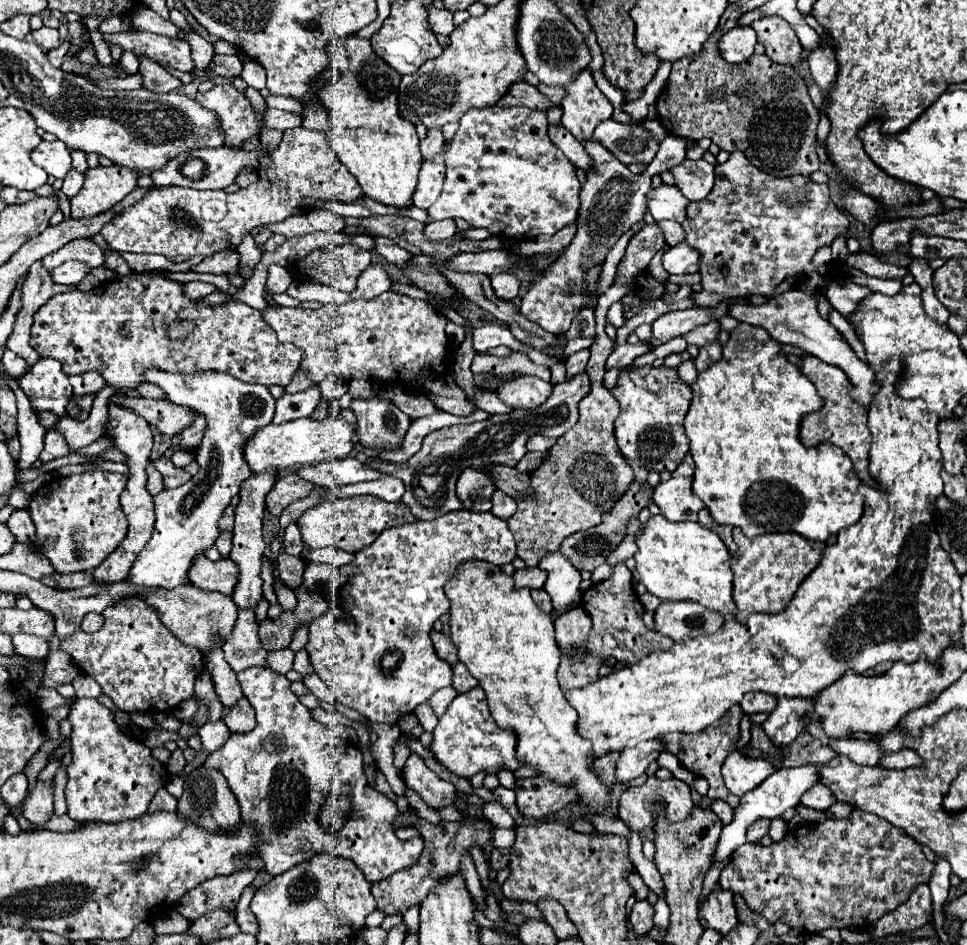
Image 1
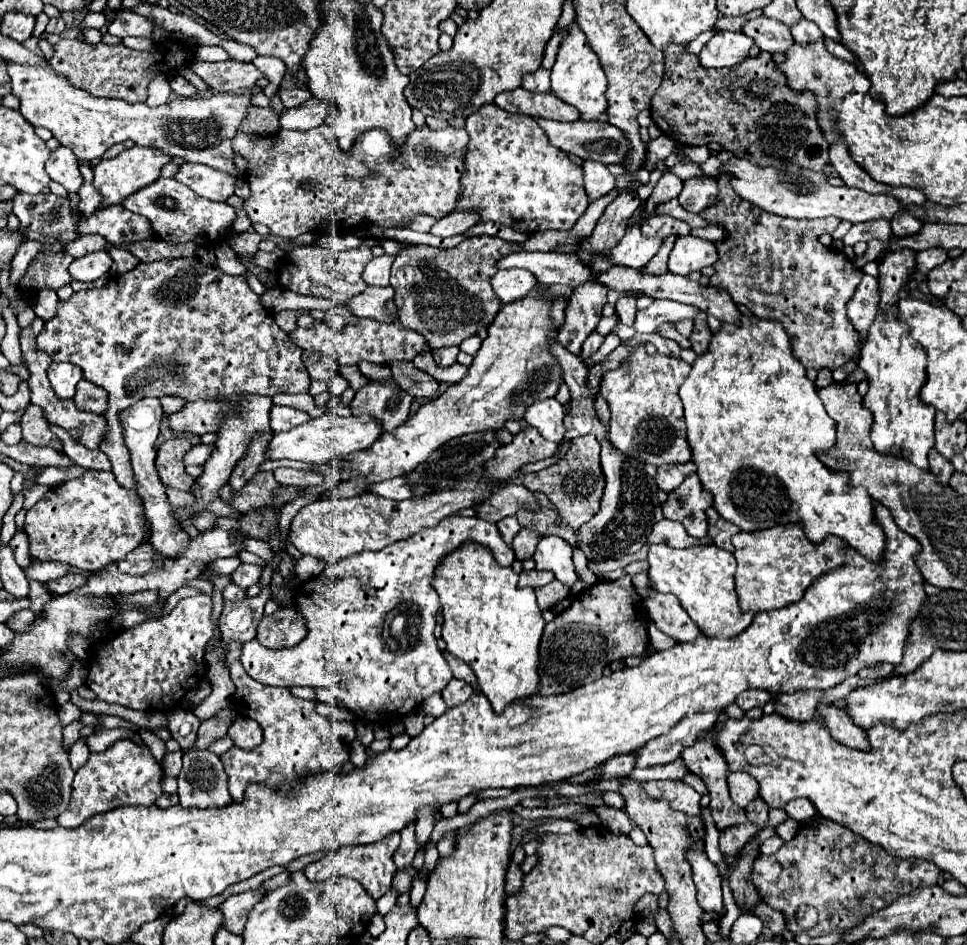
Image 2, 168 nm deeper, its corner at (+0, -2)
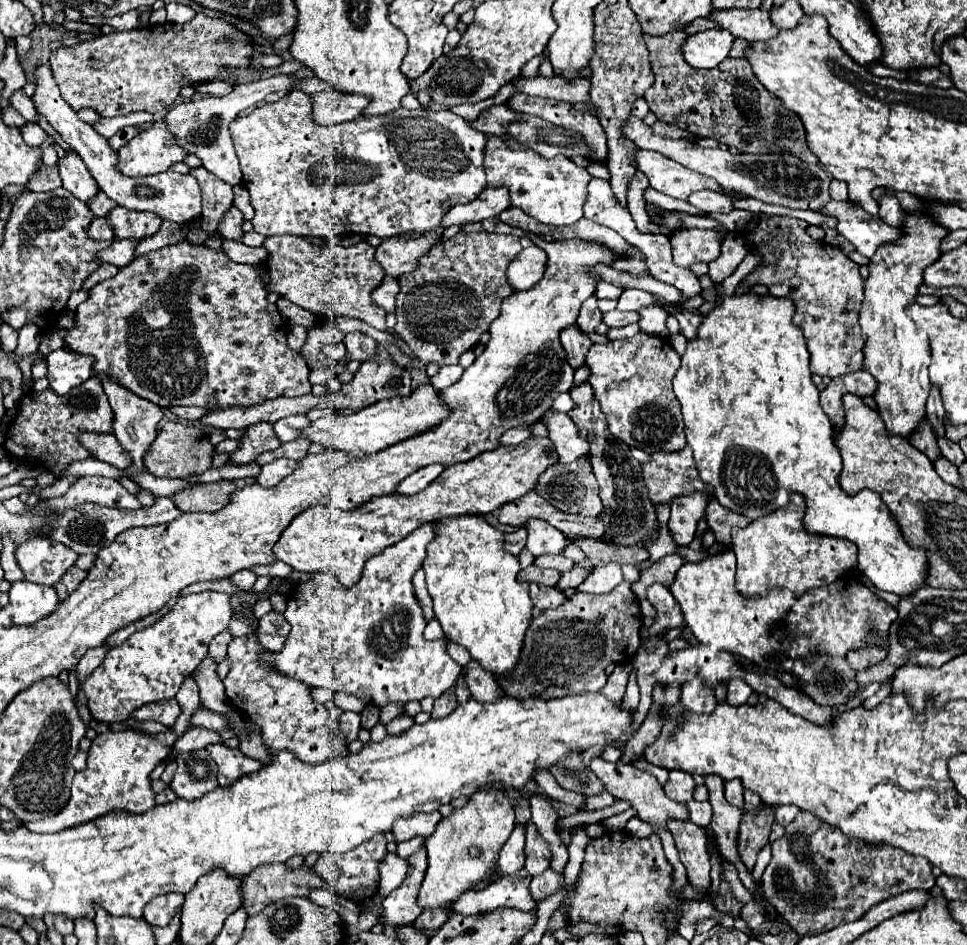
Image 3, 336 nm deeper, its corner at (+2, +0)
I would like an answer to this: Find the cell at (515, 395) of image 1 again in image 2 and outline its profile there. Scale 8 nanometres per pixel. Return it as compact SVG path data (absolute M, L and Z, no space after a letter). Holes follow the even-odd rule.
M556 398L540 400L526 410L524 418L530 426L534 426L546 440L560 444L564 440L564 408Z

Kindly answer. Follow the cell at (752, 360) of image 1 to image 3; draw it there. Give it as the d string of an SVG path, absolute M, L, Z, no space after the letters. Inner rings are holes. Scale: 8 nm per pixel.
M736 294L736 296L726 296L726 300L722 300L722 304L718 304L718 308L714 308L710 314L704 316L700 328L698 328L698 338L688 342L686 354L682 356L682 366L674 378L674 394L682 404L682 416L684 416L684 432L686 432L686 440L694 450L694 462L696 468L700 472L700 478L714 488L714 498L724 506L730 508L732 512L744 514L750 520L758 520L762 516L768 516L770 512L776 512L778 508L788 506L790 496L792 494L802 494L806 500L806 516L804 516L804 528L812 534L826 534L826 536L836 536L836 538L844 538L850 540L858 546L858 568L864 576L868 576L872 580L872 584L878 590L884 592L894 592L900 596L908 596L912 592L916 592L926 578L926 554L920 548L912 548L906 544L906 540L900 534L898 524L894 522L890 510L886 508L886 504L882 502L882 498L872 492L872 490L860 490L854 496L848 496L846 492L842 492L840 484L838 484L838 474L842 468L842 458L840 451L834 442L834 426L830 422L830 418L824 414L824 410L818 404L818 388L812 382L812 374L808 368L808 350L806 350L806 340L802 336L802 330L798 326L792 324L792 316L794 316L794 304L788 298L770 298L766 296L756 296L756 294Z

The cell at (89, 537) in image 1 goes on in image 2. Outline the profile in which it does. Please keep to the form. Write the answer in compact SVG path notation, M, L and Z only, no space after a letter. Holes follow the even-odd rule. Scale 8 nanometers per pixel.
M86 470L82 476L50 488L46 492L46 496L26 512L24 530L28 534L32 560L40 560L40 562L56 560L56 562L66 562L70 566L76 566L80 570L98 572L98 570L106 568L108 564L124 558L130 550L134 550L136 546L142 544L142 540L144 540L142 500L138 498L138 494L134 490L120 486L112 472Z

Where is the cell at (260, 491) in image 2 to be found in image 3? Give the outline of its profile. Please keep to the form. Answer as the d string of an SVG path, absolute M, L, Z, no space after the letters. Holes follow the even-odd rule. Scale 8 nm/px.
M246 478L246 480L222 480L214 484L200 484L196 488L190 488L172 496L172 500L184 512L218 512L230 502L230 496L238 488L254 482L256 482L254 478Z

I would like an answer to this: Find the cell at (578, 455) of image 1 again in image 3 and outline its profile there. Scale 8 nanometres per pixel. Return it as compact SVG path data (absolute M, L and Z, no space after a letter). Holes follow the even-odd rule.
M578 458L570 464L554 464L554 466L548 466L540 478L538 478L538 484L534 486L534 490L542 496L542 494L550 494L550 502L562 510L562 512L568 512L568 514L582 514L582 516L598 516L600 510L602 510L602 502L600 502L600 496L598 496L598 482L594 478L594 472L592 472L592 464L588 458Z

